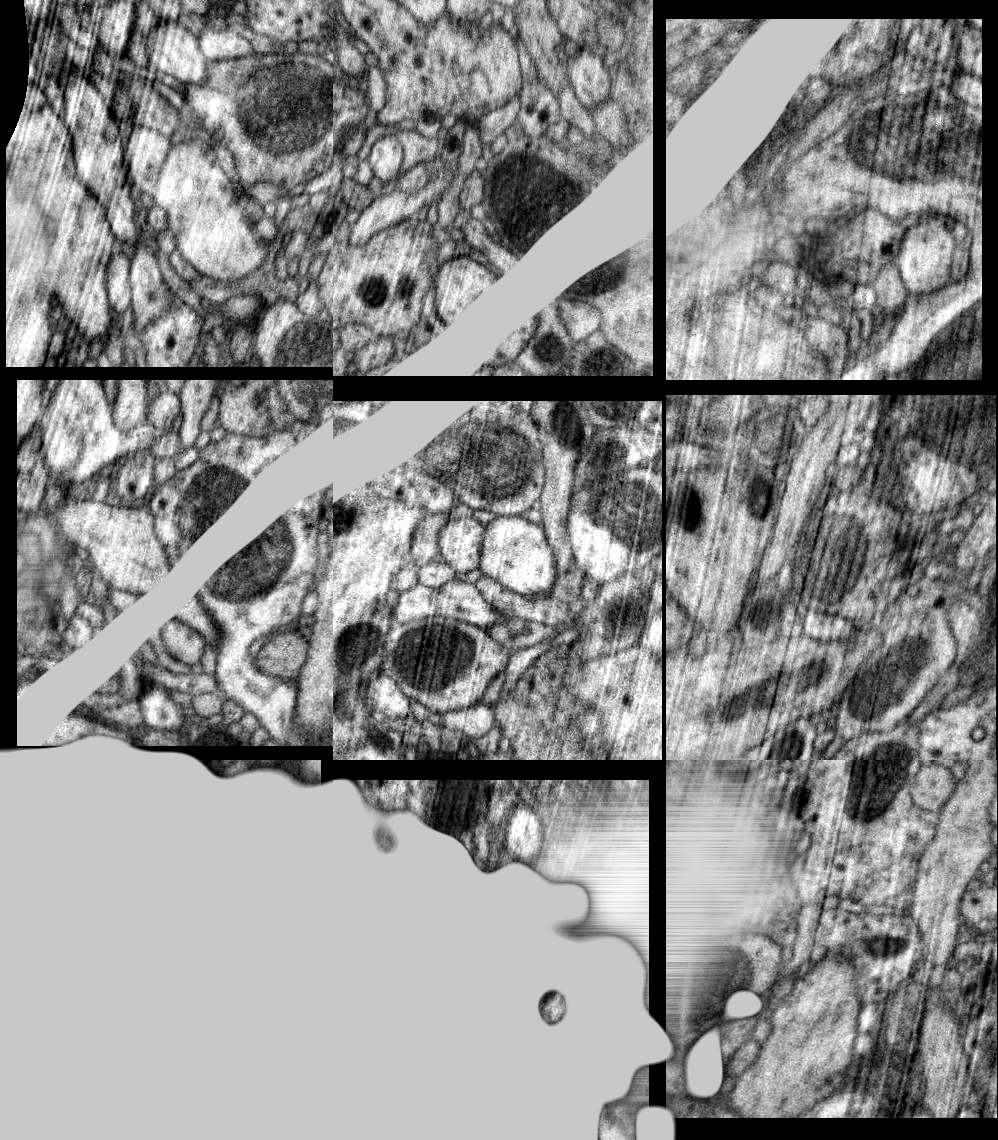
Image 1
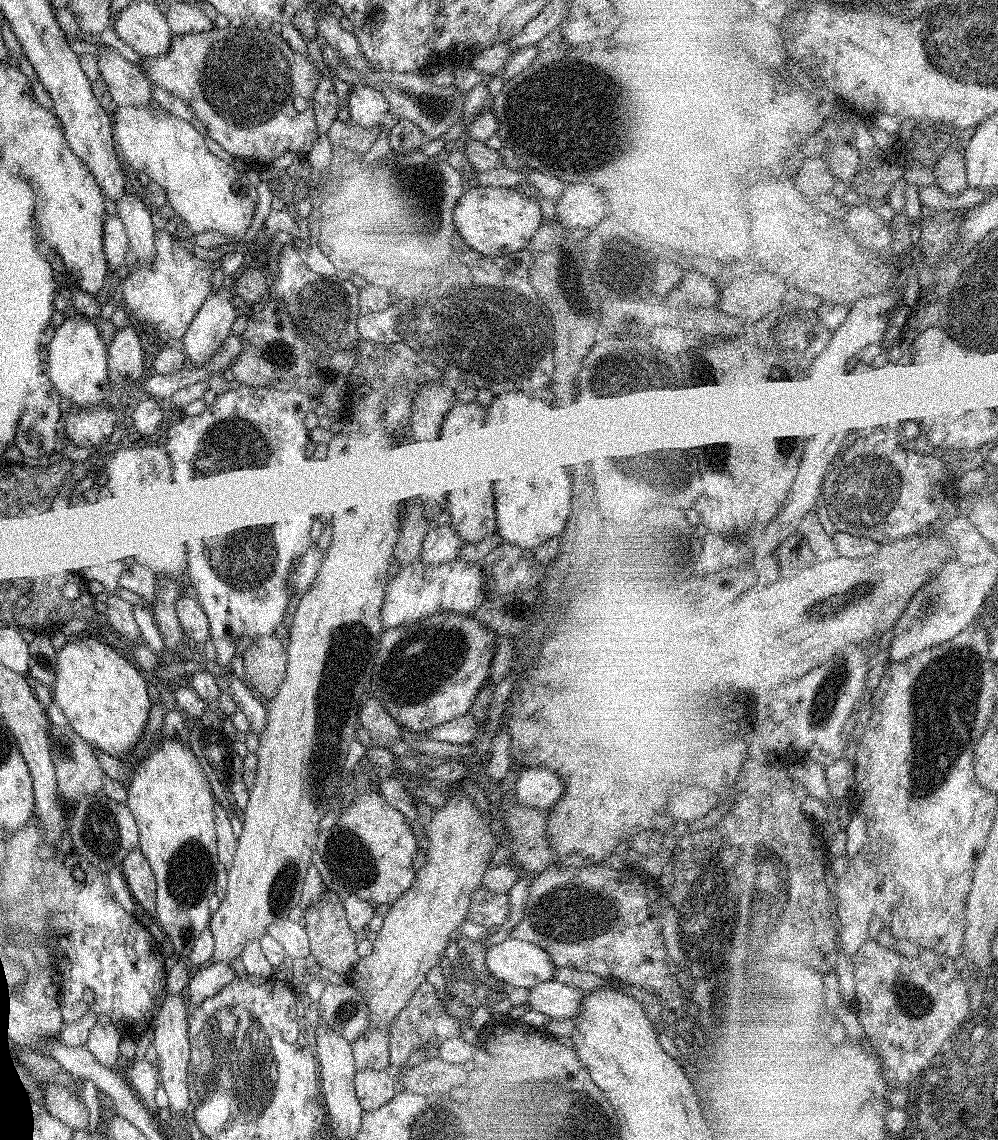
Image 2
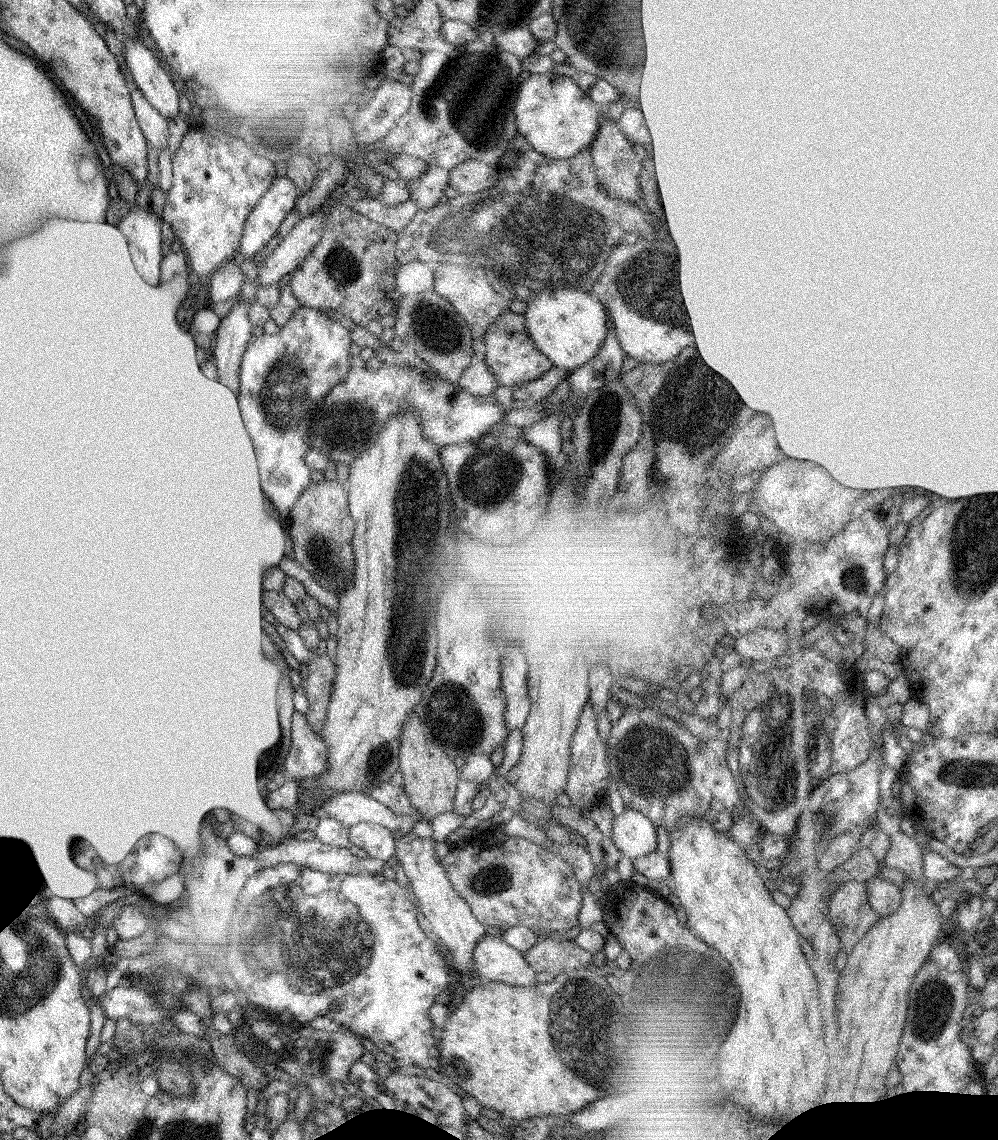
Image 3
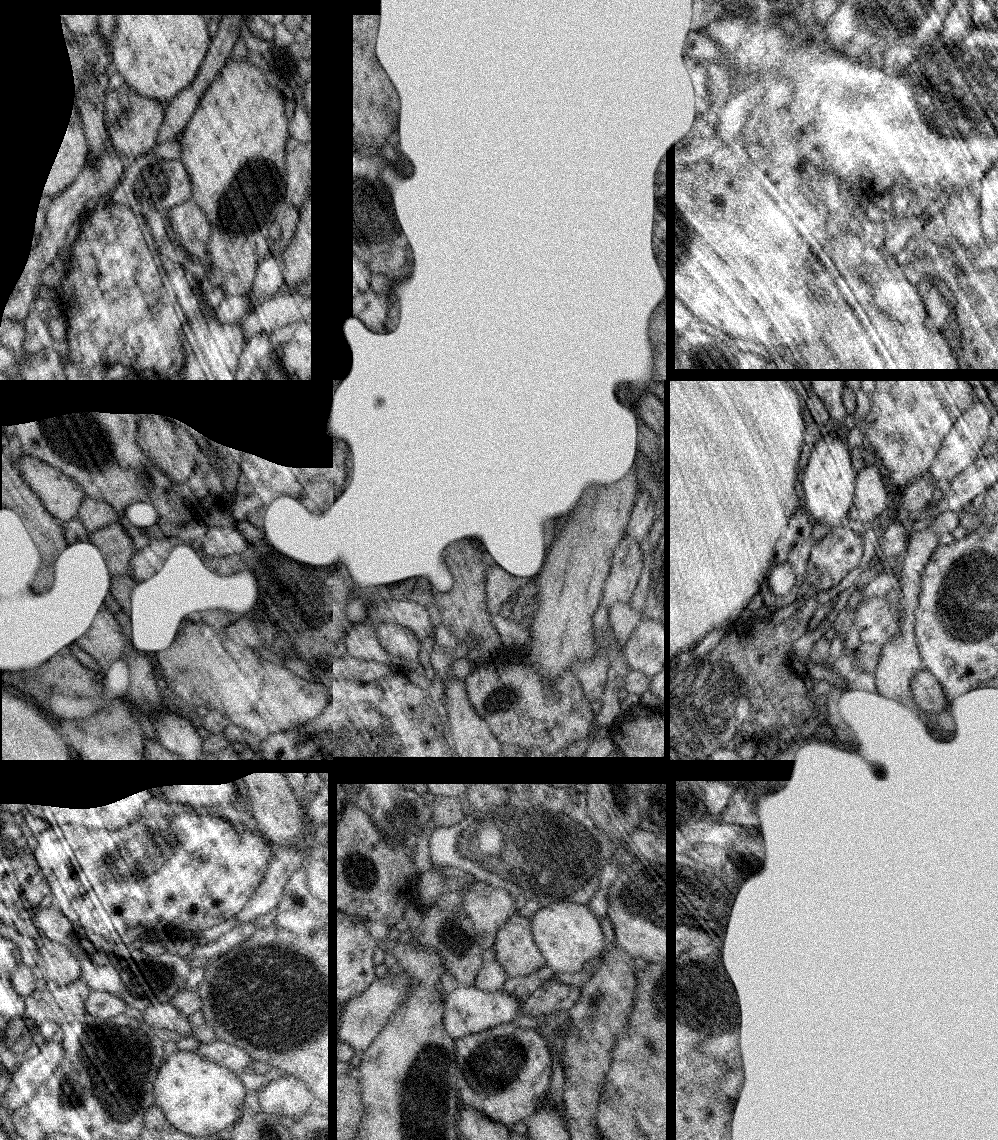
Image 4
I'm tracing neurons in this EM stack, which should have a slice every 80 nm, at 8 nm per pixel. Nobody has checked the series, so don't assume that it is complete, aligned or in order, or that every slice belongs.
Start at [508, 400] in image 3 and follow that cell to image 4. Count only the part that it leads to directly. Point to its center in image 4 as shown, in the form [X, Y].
[523, 987]

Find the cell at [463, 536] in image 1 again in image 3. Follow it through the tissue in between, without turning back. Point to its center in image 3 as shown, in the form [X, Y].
[511, 356]

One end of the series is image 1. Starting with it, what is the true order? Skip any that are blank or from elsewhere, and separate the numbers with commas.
1, 2, 4, 3

